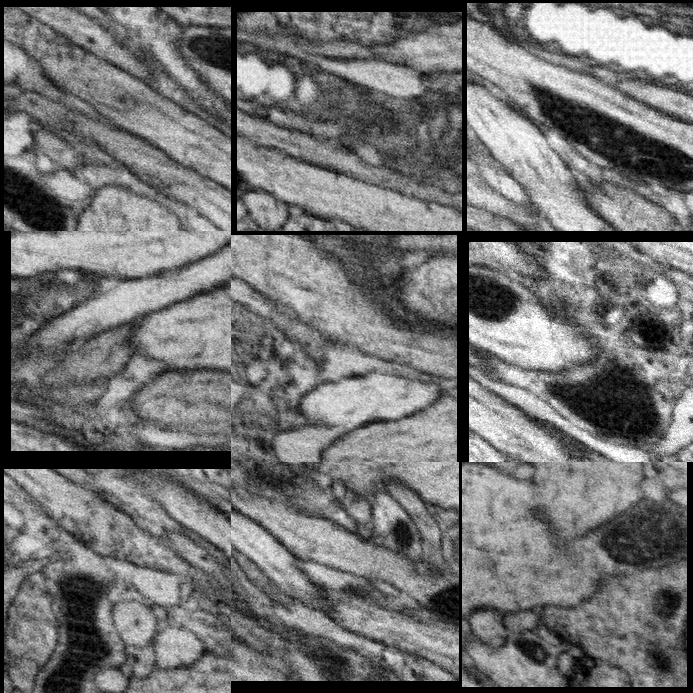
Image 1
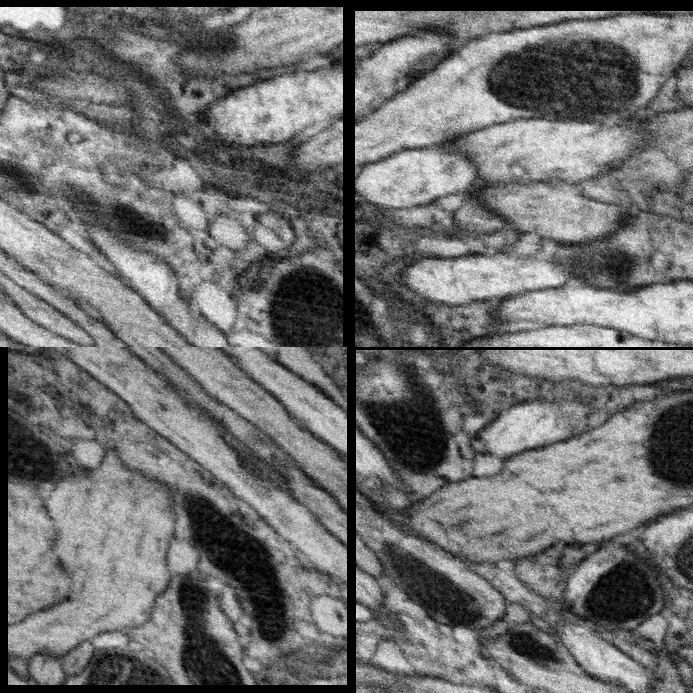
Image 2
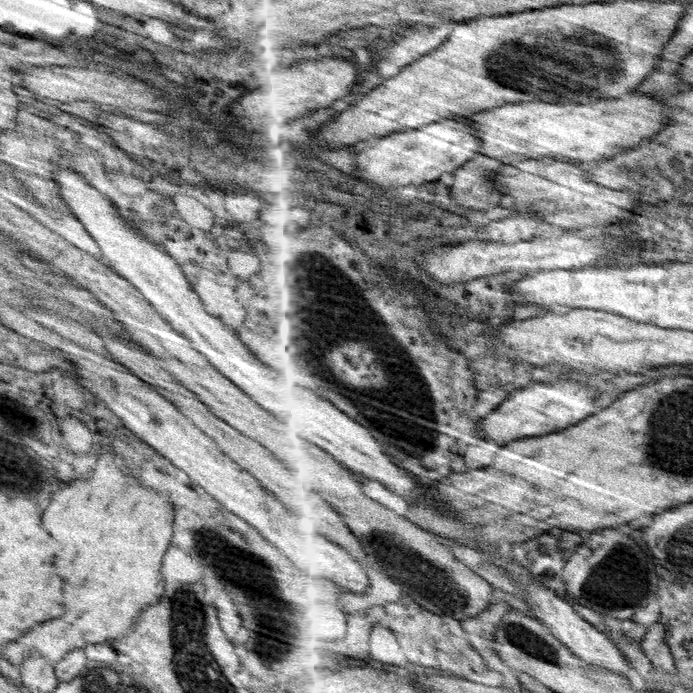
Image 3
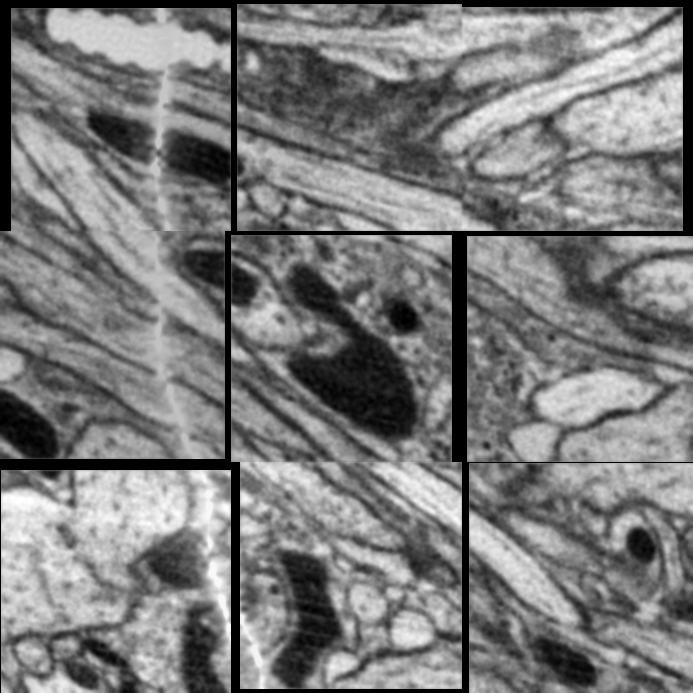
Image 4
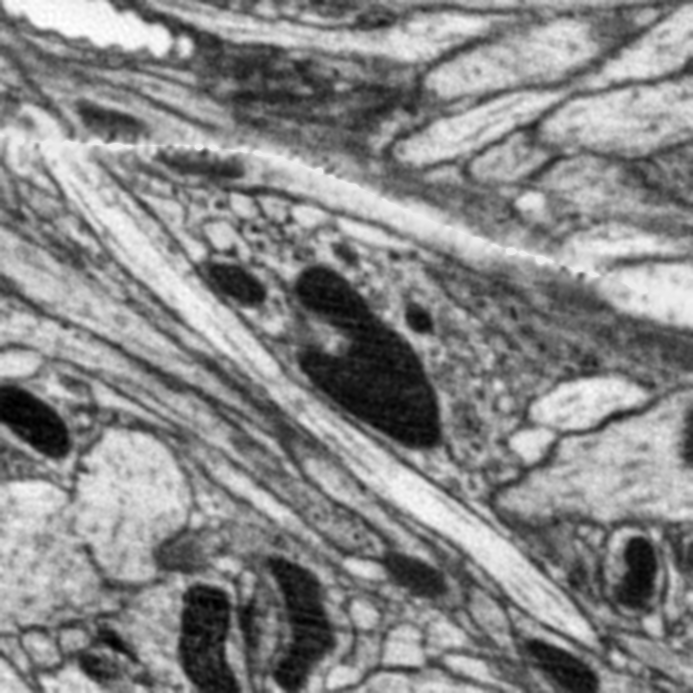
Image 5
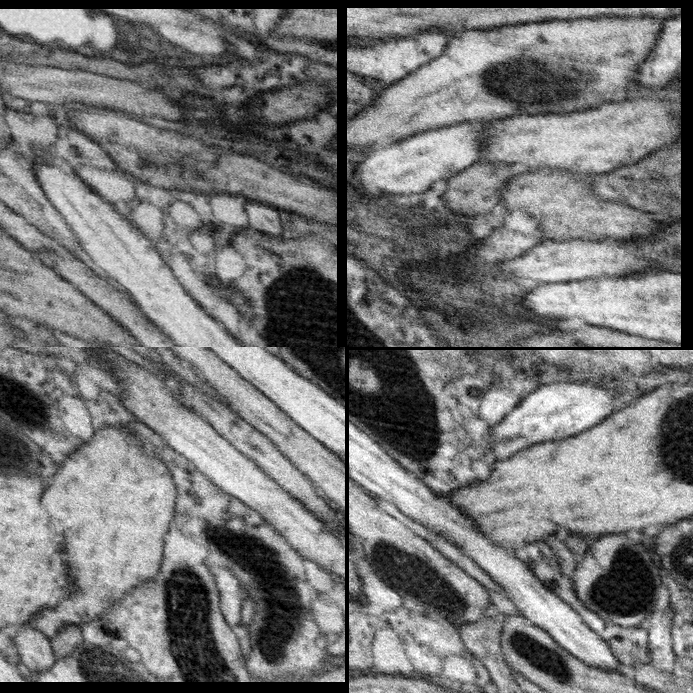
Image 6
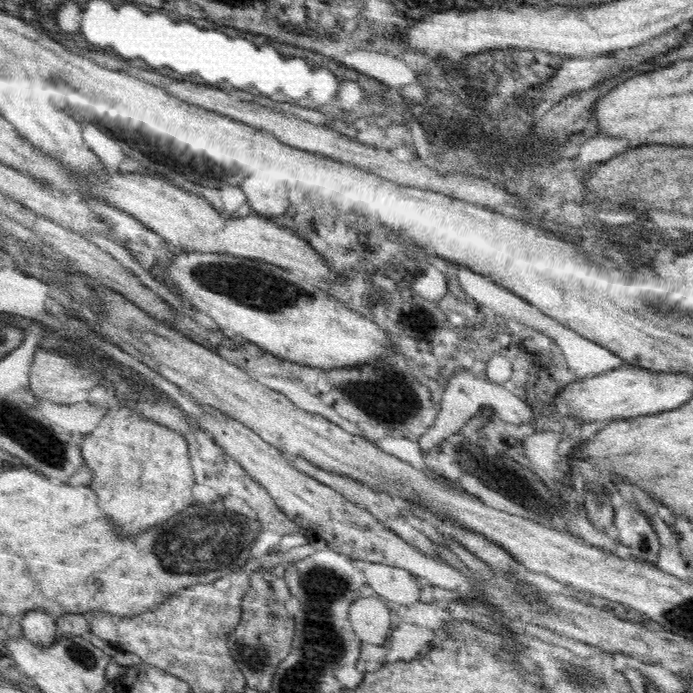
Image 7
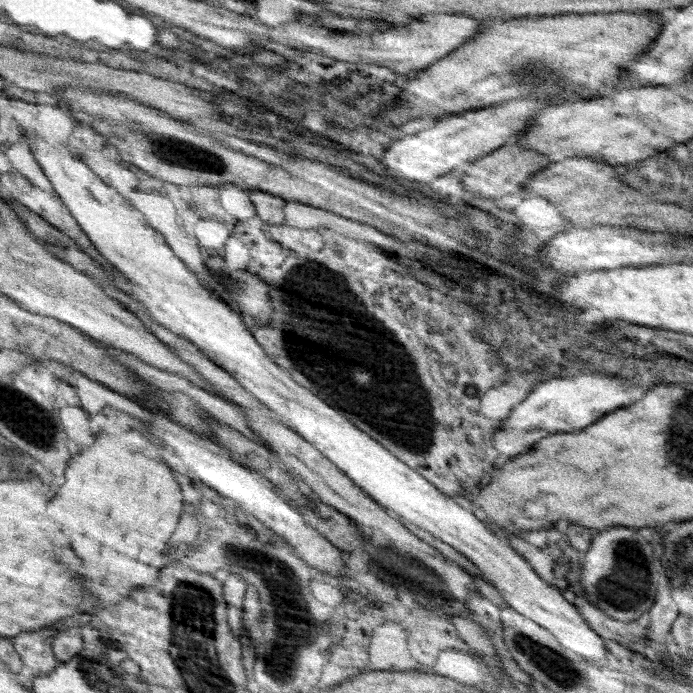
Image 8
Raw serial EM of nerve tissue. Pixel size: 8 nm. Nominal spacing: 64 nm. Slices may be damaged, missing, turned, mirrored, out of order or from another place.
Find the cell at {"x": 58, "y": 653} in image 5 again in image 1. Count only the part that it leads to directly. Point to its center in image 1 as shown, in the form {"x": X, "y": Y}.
{"x": 488, "y": 624}

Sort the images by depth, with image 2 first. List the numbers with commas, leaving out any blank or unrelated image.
2, 3, 6, 8, 5, 4, 1, 7

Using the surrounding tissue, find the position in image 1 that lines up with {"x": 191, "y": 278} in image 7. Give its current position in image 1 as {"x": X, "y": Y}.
{"x": 188, "y": 51}

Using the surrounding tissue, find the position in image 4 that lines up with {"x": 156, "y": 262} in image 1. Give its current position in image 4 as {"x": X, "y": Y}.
{"x": 596, "y": 43}

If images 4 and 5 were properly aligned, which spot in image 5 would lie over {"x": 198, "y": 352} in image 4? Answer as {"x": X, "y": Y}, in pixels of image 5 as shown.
{"x": 214, "y": 364}

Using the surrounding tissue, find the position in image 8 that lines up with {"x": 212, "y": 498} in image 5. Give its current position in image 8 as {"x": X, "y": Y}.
{"x": 204, "y": 496}

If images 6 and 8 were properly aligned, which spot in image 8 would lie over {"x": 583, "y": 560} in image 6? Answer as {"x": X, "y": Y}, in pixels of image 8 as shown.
{"x": 581, "y": 557}

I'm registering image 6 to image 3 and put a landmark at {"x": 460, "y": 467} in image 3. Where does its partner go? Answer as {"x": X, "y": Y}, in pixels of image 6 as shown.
{"x": 462, "y": 476}

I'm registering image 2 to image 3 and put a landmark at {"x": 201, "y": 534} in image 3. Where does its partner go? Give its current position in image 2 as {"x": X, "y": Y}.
{"x": 209, "y": 520}

